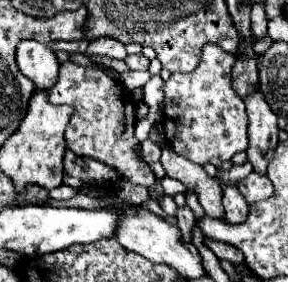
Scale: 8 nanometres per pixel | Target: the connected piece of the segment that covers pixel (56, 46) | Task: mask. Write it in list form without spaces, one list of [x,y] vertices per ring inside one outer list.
[[[82,39],[78,41],[58,41],[58,42],[51,42],[50,48],[56,51],[65,51],[65,52],[80,52],[85,53],[86,48],[90,44],[88,40]]]

